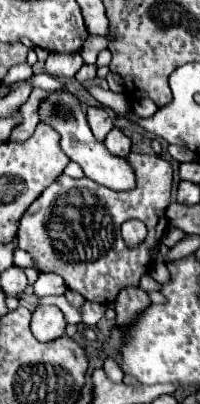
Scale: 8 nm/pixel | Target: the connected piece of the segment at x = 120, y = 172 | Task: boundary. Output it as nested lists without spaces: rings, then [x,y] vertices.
[[[68,91],[50,93],[50,97],[40,105],[38,113],[40,113],[40,121],[52,125],[60,133],[60,137],[62,137],[60,145],[62,145],[64,153],[84,169],[86,177],[94,179],[96,183],[100,183],[112,191],[132,191],[136,187],[136,175],[134,175],[134,169],[128,163],[128,159],[112,155],[104,143],[94,139],[94,135],[86,123],[86,113],[72,93],[68,93]]]

